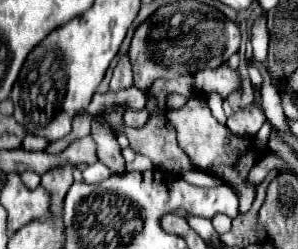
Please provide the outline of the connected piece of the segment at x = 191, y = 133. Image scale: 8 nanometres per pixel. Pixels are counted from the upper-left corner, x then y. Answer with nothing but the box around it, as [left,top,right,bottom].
[167,98,271,214]

